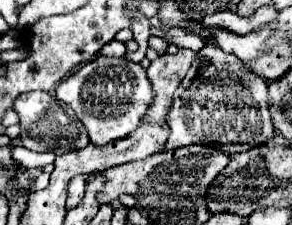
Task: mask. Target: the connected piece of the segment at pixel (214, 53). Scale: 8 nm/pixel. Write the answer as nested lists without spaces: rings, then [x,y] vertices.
[[[207,43],[173,95],[167,113],[167,127],[169,139],[163,145],[165,151],[211,143],[213,147],[223,147],[223,151],[233,155],[259,143],[267,143],[275,133],[269,117],[267,81],[253,73],[237,55],[221,51],[217,43]]]

